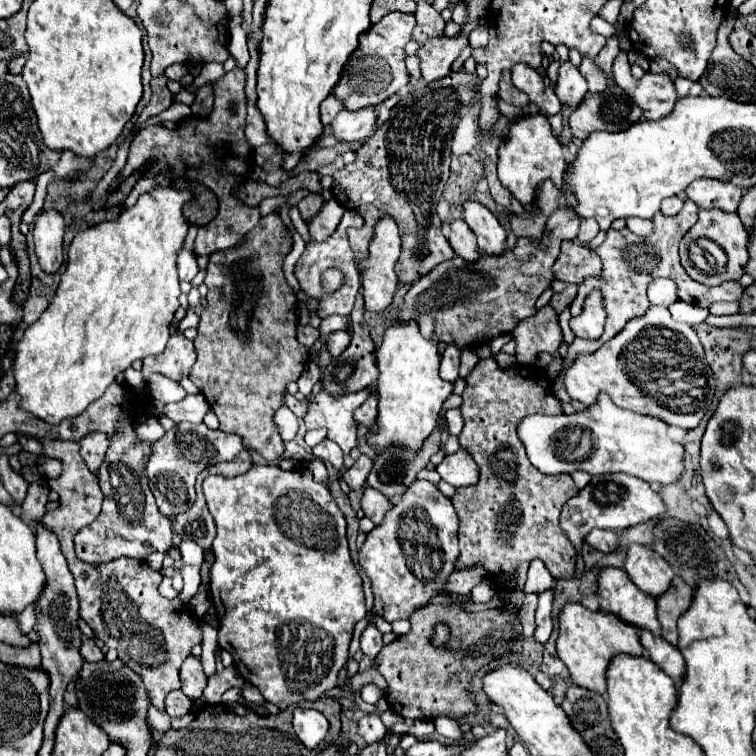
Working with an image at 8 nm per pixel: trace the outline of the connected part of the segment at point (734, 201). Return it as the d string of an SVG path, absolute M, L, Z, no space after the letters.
M693 181L687 187L687 197L697 203L699 209L721 209L721 211L737 211L743 191L725 181Z

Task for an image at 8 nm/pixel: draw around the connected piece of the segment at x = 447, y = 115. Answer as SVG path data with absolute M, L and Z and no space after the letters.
M451 73L439 81L431 81L427 85L413 87L399 105L391 111L391 119L381 125L357 151L357 161L351 165L345 165L341 171L333 175L333 197L343 203L347 209L359 213L365 219L365 225L357 235L351 235L351 245L355 249L357 259L367 257L367 247L373 239L375 223L381 217L391 217L397 221L399 235L401 235L401 257L395 265L395 273L399 273L401 283L413 283L421 275L429 273L435 265L449 261L455 257L449 241L441 233L441 219L437 215L437 203L441 199L443 185L447 181L449 173L449 161L451 161L451 139L453 133L461 121L461 117L469 111L473 103L473 95L479 89L481 79L471 73Z

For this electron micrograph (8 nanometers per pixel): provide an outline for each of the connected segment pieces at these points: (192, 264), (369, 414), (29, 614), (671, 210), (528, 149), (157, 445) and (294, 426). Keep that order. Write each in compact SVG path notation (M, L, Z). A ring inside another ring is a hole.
M183 249L183 253L179 253L179 279L181 281L193 281L193 277L197 273L199 273L197 255L193 251Z
M371 395L359 409L353 413L359 425L365 425L371 433L377 429L377 395Z
M29 605L23 613L17 615L17 619L19 619L19 627L21 627L21 631L23 631L23 633L29 633L29 631L33 629L35 621L37 621L37 617L35 617L35 609Z
M669 197L661 205L661 213L663 215L677 215L681 211L681 207L683 207L683 199L681 197Z
M527 115L521 117L515 125L511 125L507 137L501 141L499 147L499 181L503 183L505 189L523 205L535 205L537 199L537 189L545 179L551 179L559 189L563 187L563 173L567 169L567 159L565 153L557 141L557 137L551 131L551 125L547 117L537 115Z
M181 423L177 429L171 429L163 435L163 439L153 443L153 453L147 463L147 477L149 487L157 499L159 511L167 517L175 517L179 513L185 513L195 503L195 479L197 475L211 467L213 463L231 461L241 449L245 449L243 439L235 433L223 433L223 431L211 431L205 423L189 425Z
M281 409L277 415L277 425L279 425L279 433L285 441L293 441L293 437L297 435L299 429L299 419L293 415L291 409Z

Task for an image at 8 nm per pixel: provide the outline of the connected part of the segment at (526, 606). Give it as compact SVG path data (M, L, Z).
M529 593L523 601L523 607L519 609L523 637L533 637L535 633L535 609L537 609L537 593Z

